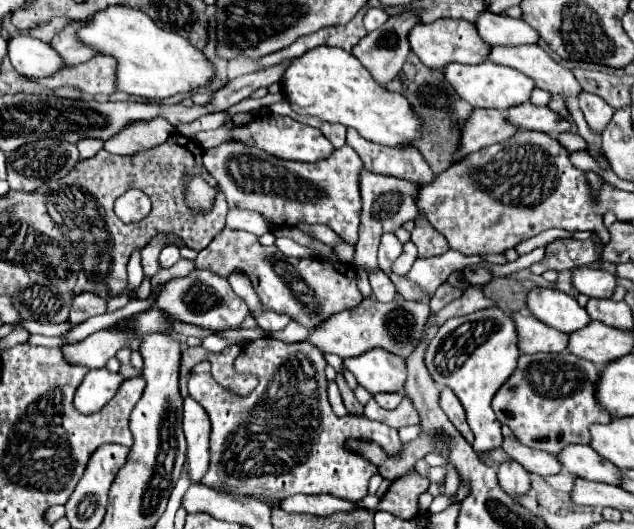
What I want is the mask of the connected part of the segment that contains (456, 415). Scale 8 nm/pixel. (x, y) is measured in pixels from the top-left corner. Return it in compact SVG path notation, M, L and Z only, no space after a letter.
M442 388L440 390L440 408L444 410L444 414L450 418L450 422L456 426L456 430L466 438L468 444L474 442L474 434L464 418L464 408L460 404L460 400L456 398L456 394L452 394L452 390Z

